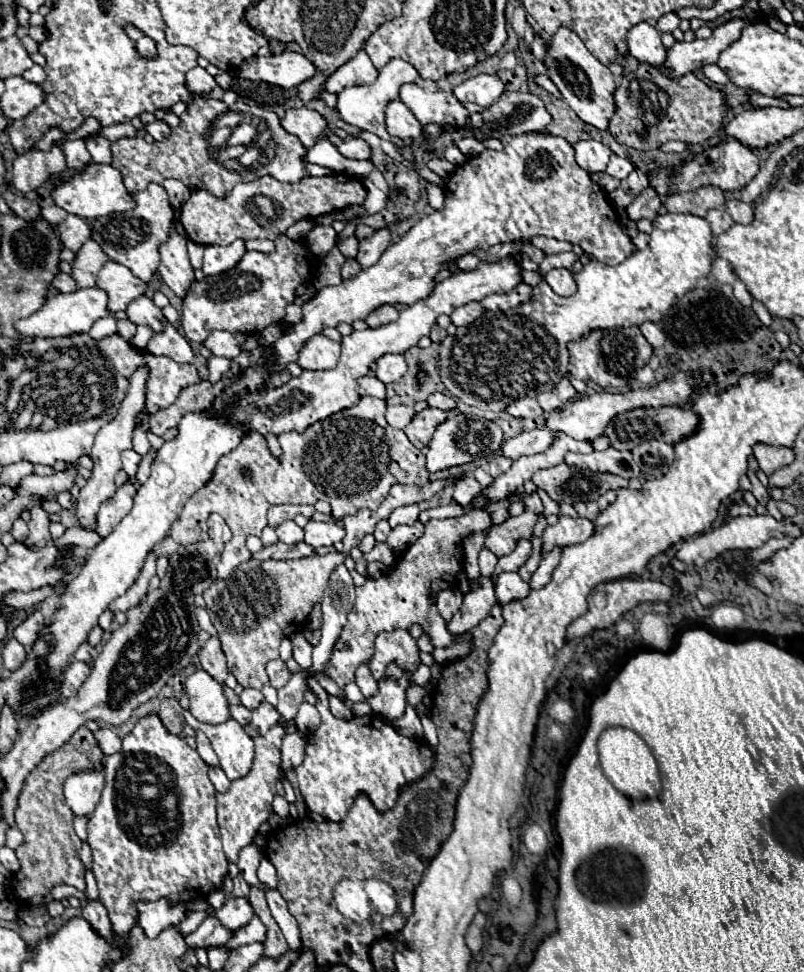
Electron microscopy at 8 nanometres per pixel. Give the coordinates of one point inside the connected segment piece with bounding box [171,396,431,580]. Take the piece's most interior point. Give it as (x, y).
(351, 459)

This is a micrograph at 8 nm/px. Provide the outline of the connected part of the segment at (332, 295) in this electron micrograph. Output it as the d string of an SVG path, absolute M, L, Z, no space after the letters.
M541 132L519 134L507 140L503 150L485 150L483 154L469 158L463 166L459 166L445 184L445 206L435 210L433 214L421 218L417 226L413 226L403 238L395 240L379 258L375 266L361 270L355 278L343 280L337 286L321 288L309 302L303 304L303 322L293 324L293 330L281 336L273 348L279 356L275 370L285 368L289 362L297 360L297 352L305 340L313 334L321 332L323 326L337 326L339 322L351 324L353 320L363 320L369 312L383 304L415 304L417 300L427 298L435 288L437 272L447 264L455 268L457 258L465 254L475 254L477 250L489 250L491 246L511 242L511 240L531 240L535 236L547 236L571 242L579 246L583 252L591 254L595 260L617 266L627 256L631 256L637 246L631 236L627 236L619 224L617 212L609 200L609 196L595 184L587 170L577 166L573 146L561 138Z

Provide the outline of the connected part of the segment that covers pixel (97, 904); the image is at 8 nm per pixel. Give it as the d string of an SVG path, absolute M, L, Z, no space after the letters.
M89 900L85 906L83 906L83 918L105 938L105 940L113 940L113 930L111 930L111 920L109 920L109 914L103 906L101 900Z

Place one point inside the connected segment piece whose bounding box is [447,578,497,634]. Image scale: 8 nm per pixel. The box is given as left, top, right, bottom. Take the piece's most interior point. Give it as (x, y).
(477, 604)

